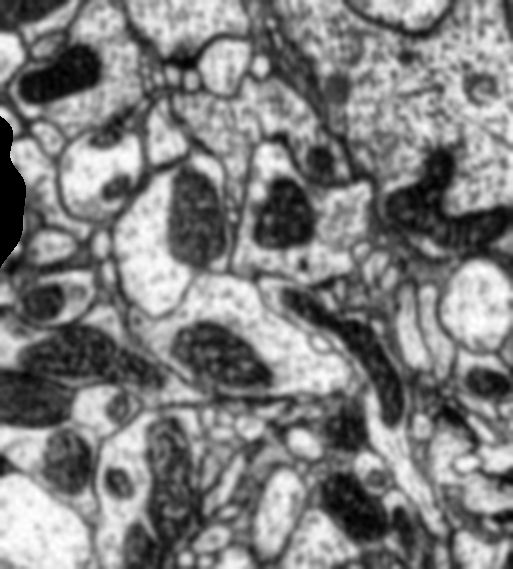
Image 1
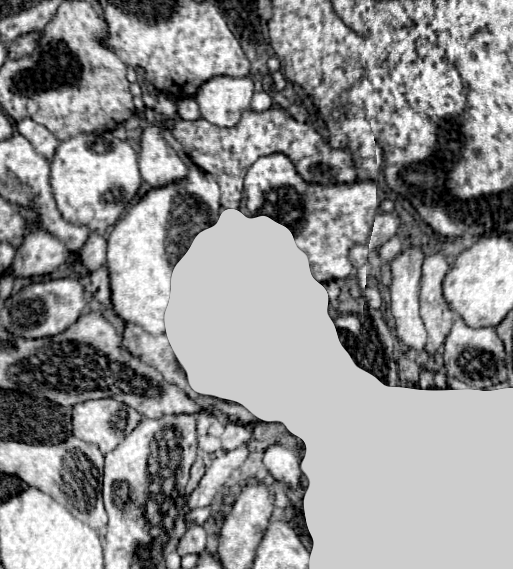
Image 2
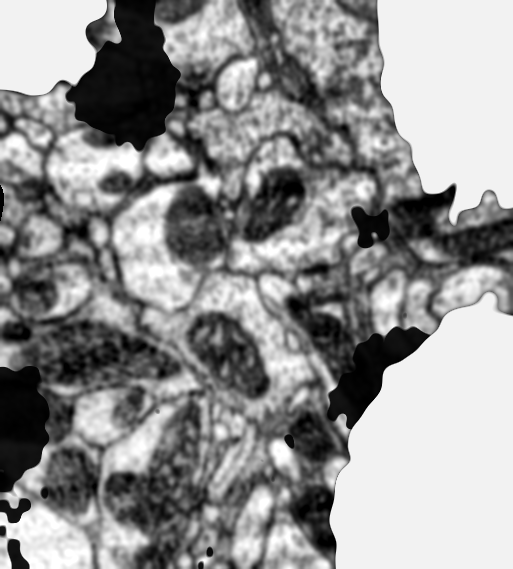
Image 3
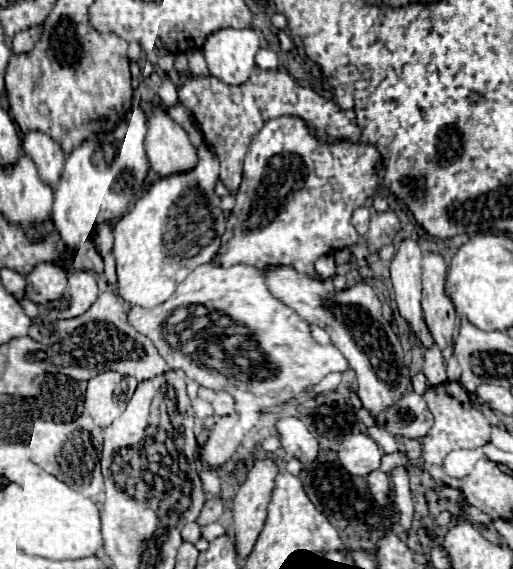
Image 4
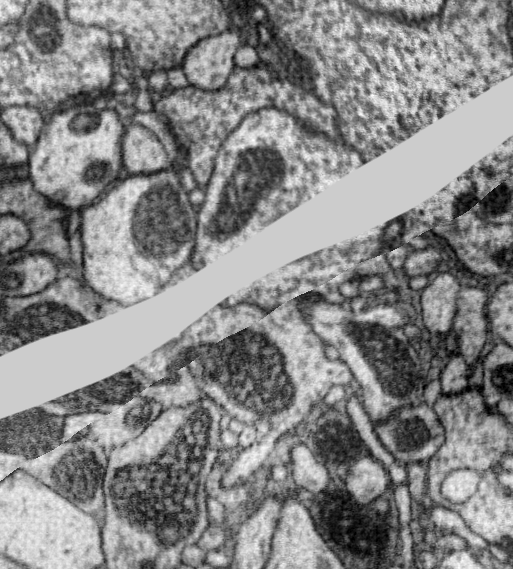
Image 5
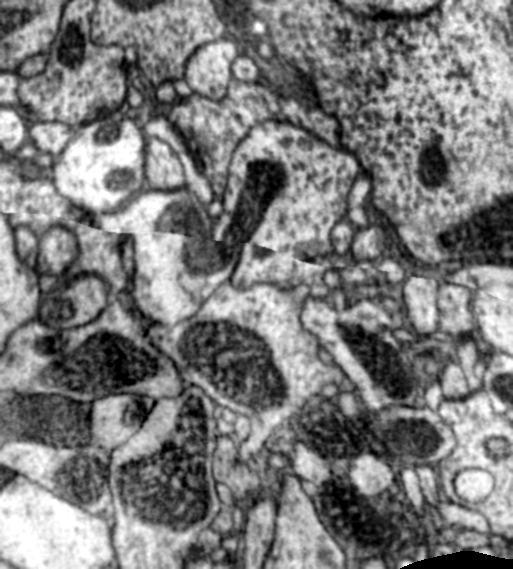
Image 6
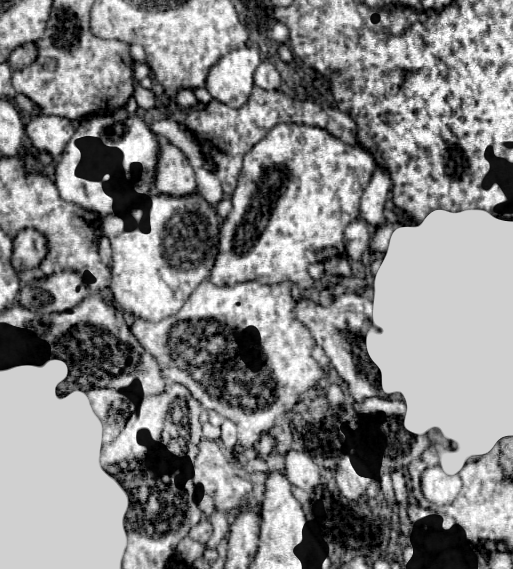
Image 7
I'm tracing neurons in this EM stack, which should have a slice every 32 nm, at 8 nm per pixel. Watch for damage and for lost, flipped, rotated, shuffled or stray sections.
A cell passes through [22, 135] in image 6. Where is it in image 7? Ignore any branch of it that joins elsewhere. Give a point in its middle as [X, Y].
[5, 125]

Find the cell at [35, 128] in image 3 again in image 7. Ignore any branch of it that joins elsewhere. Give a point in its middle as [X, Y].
[48, 134]

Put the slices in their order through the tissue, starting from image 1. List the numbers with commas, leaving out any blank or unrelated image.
1, 2, 3, 4, 5, 6, 7

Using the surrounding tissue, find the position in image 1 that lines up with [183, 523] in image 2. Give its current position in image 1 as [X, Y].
[200, 522]

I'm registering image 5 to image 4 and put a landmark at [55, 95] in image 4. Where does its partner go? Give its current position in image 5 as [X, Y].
[33, 79]

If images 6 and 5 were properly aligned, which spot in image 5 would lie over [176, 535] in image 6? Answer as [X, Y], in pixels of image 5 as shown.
[162, 547]

